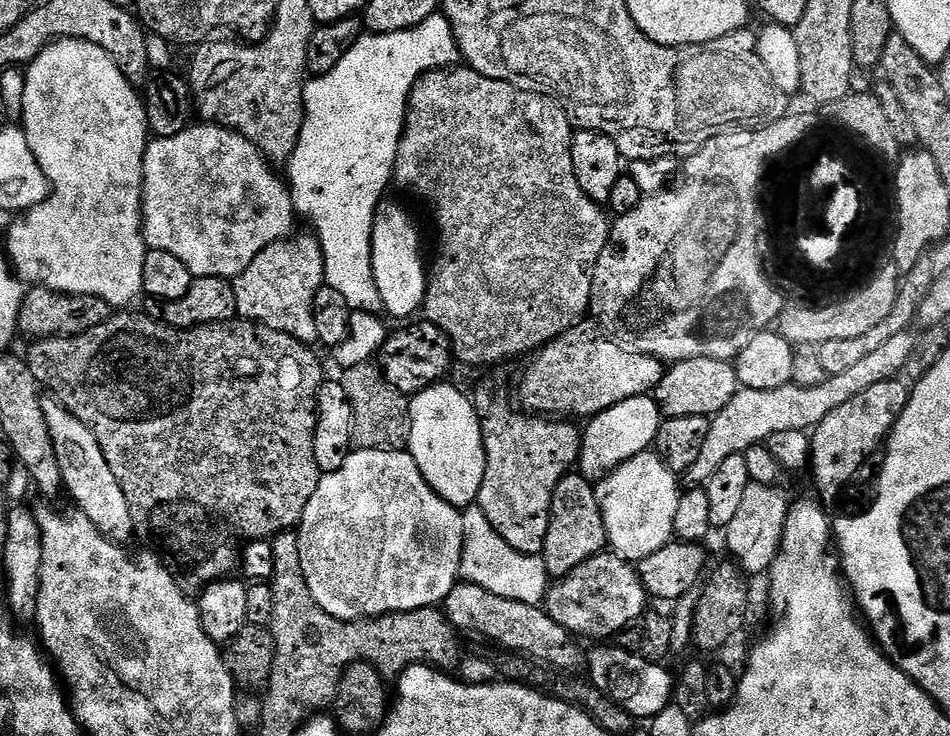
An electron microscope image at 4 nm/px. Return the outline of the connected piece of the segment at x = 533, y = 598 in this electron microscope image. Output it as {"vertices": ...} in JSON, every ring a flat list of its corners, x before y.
{"vertices":[[479,506,463,509,464,553,460,563,460,575,467,583,490,590,514,602,539,605,548,595,550,577,540,556,527,556,500,537,498,530,490,526,486,514]]}

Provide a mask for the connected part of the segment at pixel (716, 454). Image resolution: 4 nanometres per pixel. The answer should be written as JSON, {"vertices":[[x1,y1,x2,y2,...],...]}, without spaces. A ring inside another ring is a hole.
{"vertices":[[911,331,898,334,890,338,890,342,878,346,878,350,873,350,865,359,859,360,853,368,827,377,818,386,800,388,790,383,778,386,778,390,740,388,734,398,730,398,730,402,722,406,718,415,711,417,712,425,706,434,702,454,698,454,698,462,694,462,694,466,690,466,686,473,686,480,689,480,687,483,692,486,707,485,708,480,714,478,714,470,718,470,718,466,722,466,726,458,742,454,756,444,764,444,770,434,783,434,786,430,815,430,822,418,830,414,830,410,838,410,838,406,843,406,845,402,850,402,850,398,870,390,870,386,878,386,878,382,897,379,910,358,913,343]]}

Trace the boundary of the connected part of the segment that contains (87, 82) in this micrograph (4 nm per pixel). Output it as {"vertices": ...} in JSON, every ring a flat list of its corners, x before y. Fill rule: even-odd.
{"vertices":[[53,40,27,65,26,94,24,95,24,115,22,127,24,138,30,142,30,148,34,150,34,156,38,158,38,164,46,174,50,185,50,195,38,206,29,208,19,217,20,220,11,225,6,237,6,251,11,267,15,275,21,281,29,285,49,288,55,292,62,292,65,296,93,296,102,298,111,304,113,309,120,310,123,304,128,304,136,295,144,292,144,279,142,278,142,266,149,249,146,247,146,157,150,143,148,119,141,93,126,79,122,70,102,50,102,46,94,46,94,42,85,40]]}

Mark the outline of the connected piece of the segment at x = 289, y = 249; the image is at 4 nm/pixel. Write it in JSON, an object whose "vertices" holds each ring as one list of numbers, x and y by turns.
{"vertices":[[307,235,281,238,266,246,266,250,246,266,244,273,235,277,234,287,237,317,265,324,270,330,290,334,290,338,298,338,298,342,312,346,320,338,316,325,316,297,325,287,324,256,315,235]]}

